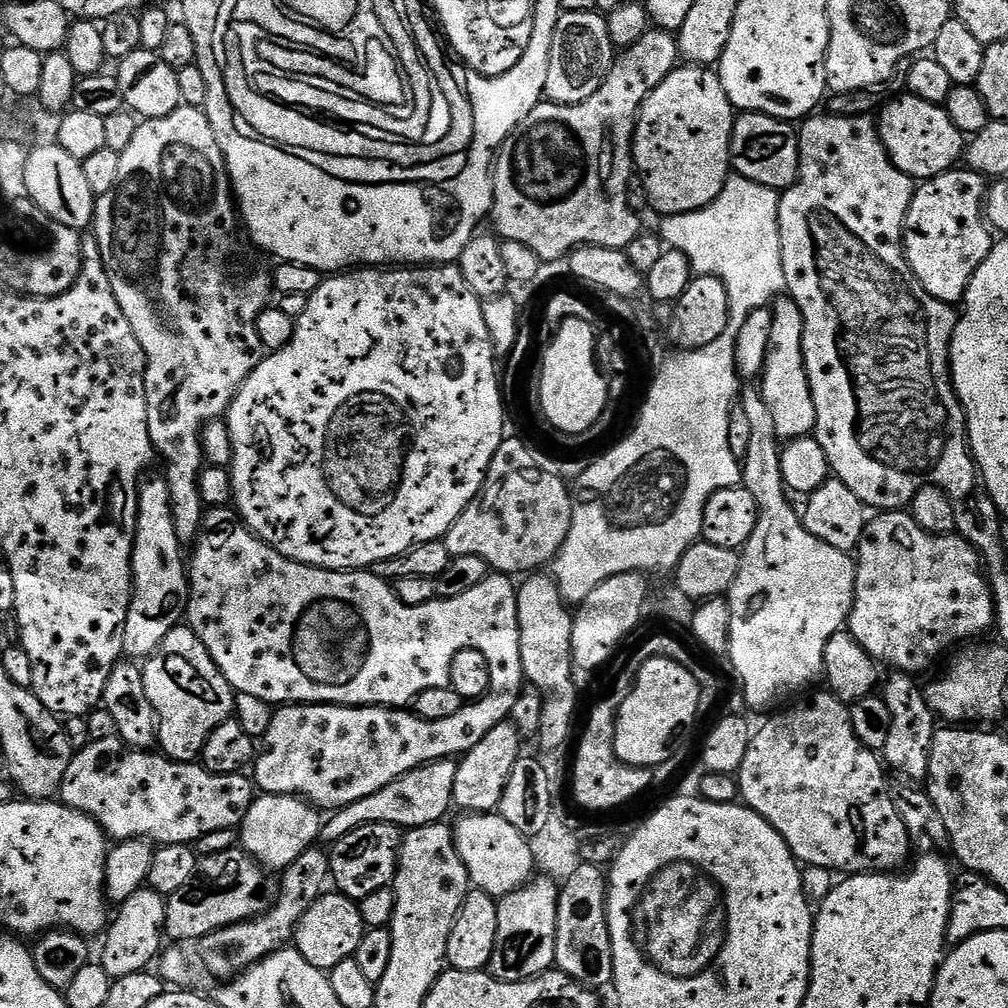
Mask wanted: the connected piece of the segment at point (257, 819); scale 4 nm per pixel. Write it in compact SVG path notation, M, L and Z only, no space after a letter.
M260 794L253 799L250 810L244 815L238 835L239 847L257 864L263 864L268 870L273 870L272 868L283 870L321 839L322 816L313 805L299 796Z

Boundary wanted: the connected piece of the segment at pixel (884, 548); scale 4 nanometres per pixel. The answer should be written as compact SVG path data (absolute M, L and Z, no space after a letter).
M904 510L894 512L881 511L879 514L867 521L864 536L860 540L860 547L855 553L856 561L856 585L854 586L854 602L852 609L848 615L847 631L851 632L852 637L862 645L872 659L881 665L889 664L889 669L897 672L906 672L909 674L921 674L947 648L955 649L957 646L963 645L965 642L975 641L983 634L987 628L991 629L996 622L996 607L992 601L992 590L988 586L987 575L980 563L980 555L974 550L974 546L970 546L970 542L966 542L958 534L949 534L947 536L934 536L931 532L922 530L922 526L918 526L918 522Z

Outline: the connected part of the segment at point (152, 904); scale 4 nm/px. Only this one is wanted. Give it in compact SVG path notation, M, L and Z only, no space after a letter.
M147 886L138 889L130 898L126 898L119 905L120 912L111 917L110 923L103 933L104 945L100 948L98 963L104 968L112 980L126 978L126 974L138 974L149 967L148 964L161 955L160 943L165 943L166 906L168 901L162 894L158 894Z

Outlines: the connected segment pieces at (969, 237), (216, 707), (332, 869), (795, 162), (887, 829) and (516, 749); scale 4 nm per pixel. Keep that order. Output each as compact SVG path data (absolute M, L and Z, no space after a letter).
M971 170L943 172L932 180L923 181L912 195L910 210L904 223L904 253L912 273L934 298L956 306L961 303L982 262L992 252L994 232L986 219L986 180Z
M177 626L162 638L158 650L143 661L146 694L156 711L158 748L169 760L190 764L200 759L206 738L233 715L236 693L218 670L204 643L187 626Z
M363 824L335 841L328 852L328 870L335 891L359 902L366 894L389 887L396 878L401 839L401 829L393 824Z
M740 112L732 125L730 154L732 155L730 168L735 175L750 178L750 182L758 182L767 188L777 190L791 188L800 176L800 138L797 129L787 120L779 120L761 112Z
M823 691L817 696L810 697L805 704L800 704L797 708L788 708L785 712L777 711L775 713L777 716L773 720L766 721L760 729L757 727L753 731L752 741L746 750L746 758L742 758L742 766L738 773L740 800L757 812L784 839L786 846L801 865L807 866L809 864L812 868L833 868L836 872L844 872L840 874L895 873L897 870L903 869L900 867L904 863L904 867L909 863L910 857L913 855L914 841L908 836L906 822L902 822L902 818L898 818L898 810L894 810L890 780L884 777L885 765L877 753L871 752L866 746L862 746L862 742L858 742L858 738L854 734L854 726L850 722L849 705L832 695L831 691Z
M510 722L494 726L474 750L470 750L458 763L458 778L454 778L453 805L464 814L473 812L495 813L502 802L502 794L506 790L506 782L510 778L510 770L514 770L514 762L520 759L522 749L521 734Z

